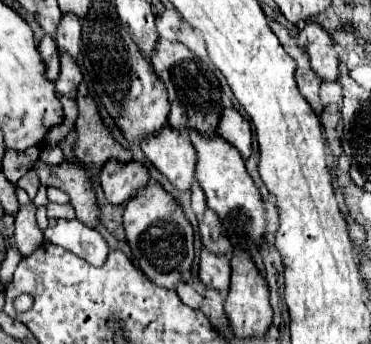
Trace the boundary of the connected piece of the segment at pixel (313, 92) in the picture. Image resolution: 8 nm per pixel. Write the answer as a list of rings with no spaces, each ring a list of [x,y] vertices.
[[[272,23],[272,31],[276,33],[276,37],[280,39],[282,47],[286,49],[286,53],[298,63],[296,69],[296,81],[298,81],[298,89],[300,93],[306,97],[306,101],[314,107],[314,111],[320,115],[324,105],[320,101],[320,77],[316,77],[308,65],[308,55],[304,55],[304,51],[300,47],[296,47],[296,39],[290,37],[288,29],[284,29],[280,23]]]

